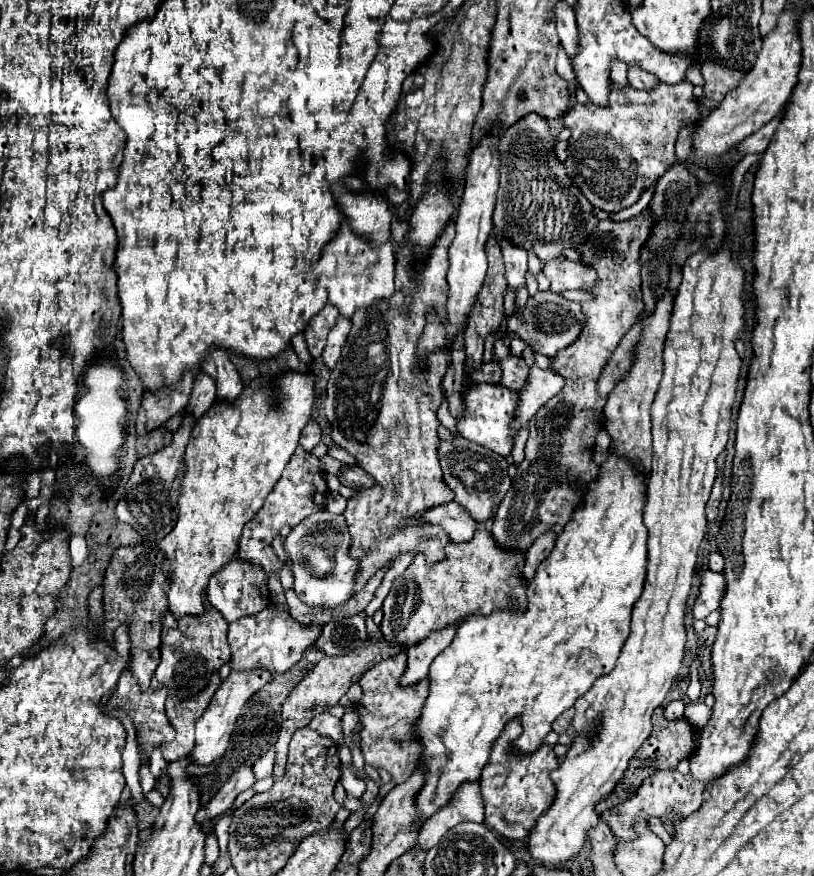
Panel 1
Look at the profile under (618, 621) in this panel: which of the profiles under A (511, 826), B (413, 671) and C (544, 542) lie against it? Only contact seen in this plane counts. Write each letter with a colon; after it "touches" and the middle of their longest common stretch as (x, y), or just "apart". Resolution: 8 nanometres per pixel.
A: touches (497, 738)
B: touches (441, 652)
C: touches (543, 561)

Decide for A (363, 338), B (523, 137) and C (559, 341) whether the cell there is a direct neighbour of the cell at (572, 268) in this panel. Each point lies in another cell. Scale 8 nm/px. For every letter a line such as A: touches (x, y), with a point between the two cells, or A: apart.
A: apart
B: touches (552, 259)
C: touches (554, 293)

